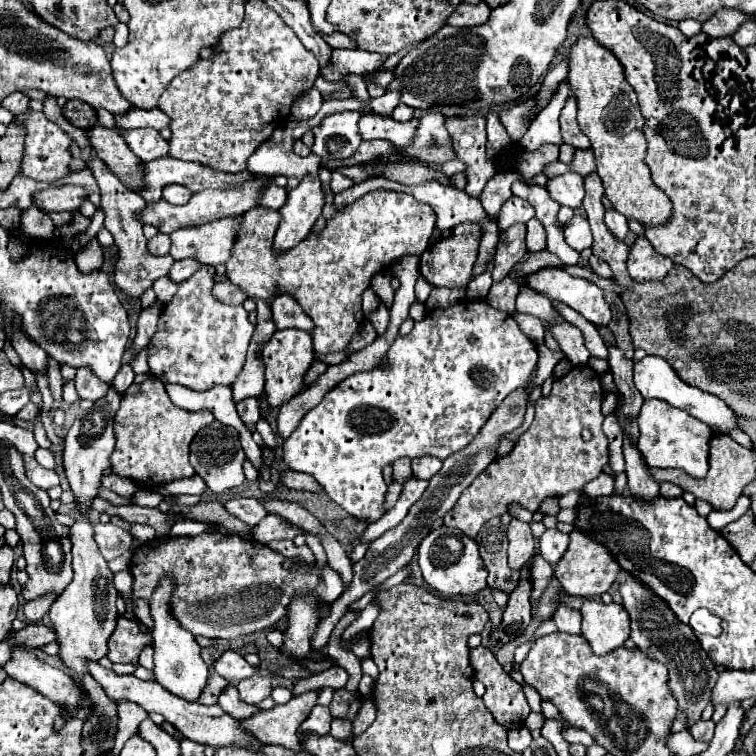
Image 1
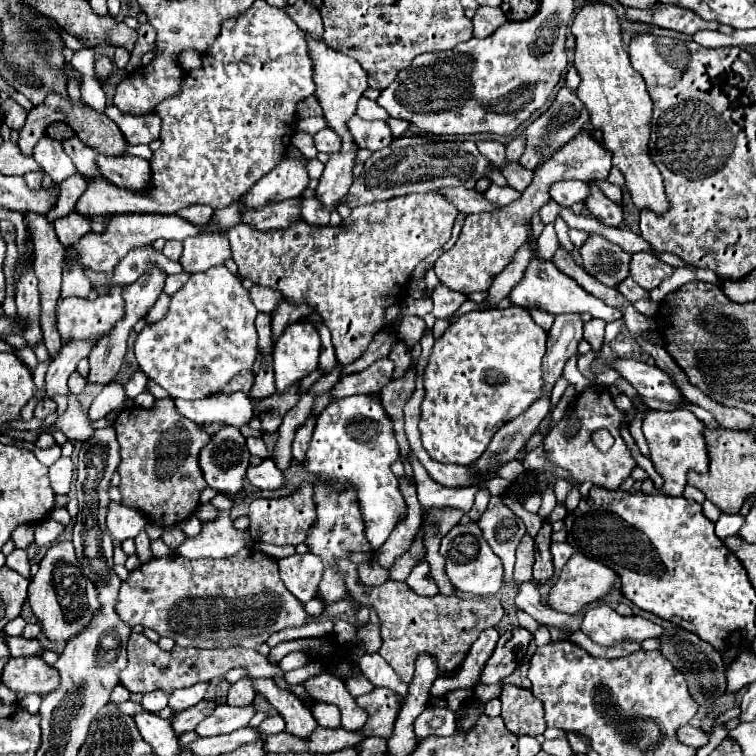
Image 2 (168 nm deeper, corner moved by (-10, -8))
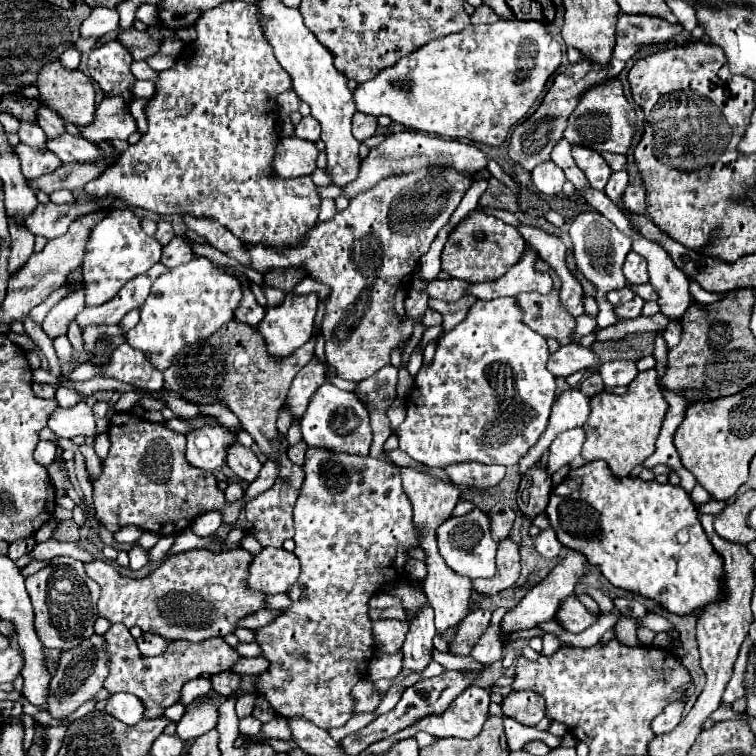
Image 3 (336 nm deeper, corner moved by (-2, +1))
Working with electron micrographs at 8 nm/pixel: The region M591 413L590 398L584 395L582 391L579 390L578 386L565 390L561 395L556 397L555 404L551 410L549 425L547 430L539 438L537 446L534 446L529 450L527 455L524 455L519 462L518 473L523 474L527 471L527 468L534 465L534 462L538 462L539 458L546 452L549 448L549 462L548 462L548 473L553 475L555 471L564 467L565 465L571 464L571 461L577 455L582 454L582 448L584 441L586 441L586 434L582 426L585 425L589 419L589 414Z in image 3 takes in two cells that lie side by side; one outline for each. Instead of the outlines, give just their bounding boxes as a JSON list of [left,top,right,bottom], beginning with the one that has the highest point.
[[518,386,590,474],[548,427,586,475]]

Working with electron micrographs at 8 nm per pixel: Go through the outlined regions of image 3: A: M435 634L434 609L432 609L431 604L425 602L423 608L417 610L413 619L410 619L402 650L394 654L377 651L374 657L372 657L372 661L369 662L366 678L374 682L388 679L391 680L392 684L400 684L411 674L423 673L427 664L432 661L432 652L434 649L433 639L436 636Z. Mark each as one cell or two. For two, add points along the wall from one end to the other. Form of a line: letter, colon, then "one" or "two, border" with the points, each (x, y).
A: two, border (401, 651), (402, 668), (391, 680)

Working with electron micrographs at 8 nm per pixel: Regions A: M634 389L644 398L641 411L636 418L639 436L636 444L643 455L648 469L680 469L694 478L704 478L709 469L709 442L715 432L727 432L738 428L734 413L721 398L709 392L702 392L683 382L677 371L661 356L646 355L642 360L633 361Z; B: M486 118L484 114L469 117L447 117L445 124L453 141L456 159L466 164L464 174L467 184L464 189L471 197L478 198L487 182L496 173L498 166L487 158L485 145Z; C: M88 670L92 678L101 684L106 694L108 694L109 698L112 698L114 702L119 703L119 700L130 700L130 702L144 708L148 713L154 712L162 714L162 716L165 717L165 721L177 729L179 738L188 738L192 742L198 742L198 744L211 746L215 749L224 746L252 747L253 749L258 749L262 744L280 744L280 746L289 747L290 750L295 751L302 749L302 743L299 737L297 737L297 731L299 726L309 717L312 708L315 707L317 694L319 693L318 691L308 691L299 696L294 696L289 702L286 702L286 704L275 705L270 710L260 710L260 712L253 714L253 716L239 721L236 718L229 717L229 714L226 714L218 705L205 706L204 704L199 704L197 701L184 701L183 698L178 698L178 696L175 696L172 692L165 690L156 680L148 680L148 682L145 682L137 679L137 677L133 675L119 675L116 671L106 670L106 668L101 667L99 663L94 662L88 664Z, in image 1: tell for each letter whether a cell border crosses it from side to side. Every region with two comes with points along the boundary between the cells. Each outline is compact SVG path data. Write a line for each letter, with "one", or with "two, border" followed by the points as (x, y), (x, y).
A: two, border (644, 399), (653, 397), (684, 409), (704, 423), (707, 423), (715, 431)
B: one
C: two, border (240, 721), (240, 726), (262, 743)

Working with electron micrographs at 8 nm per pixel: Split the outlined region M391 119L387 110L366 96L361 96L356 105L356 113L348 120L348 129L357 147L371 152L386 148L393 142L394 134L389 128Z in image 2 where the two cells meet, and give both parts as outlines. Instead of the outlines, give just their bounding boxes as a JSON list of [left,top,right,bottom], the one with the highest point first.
[[356,96,391,122],[347,113,394,152]]

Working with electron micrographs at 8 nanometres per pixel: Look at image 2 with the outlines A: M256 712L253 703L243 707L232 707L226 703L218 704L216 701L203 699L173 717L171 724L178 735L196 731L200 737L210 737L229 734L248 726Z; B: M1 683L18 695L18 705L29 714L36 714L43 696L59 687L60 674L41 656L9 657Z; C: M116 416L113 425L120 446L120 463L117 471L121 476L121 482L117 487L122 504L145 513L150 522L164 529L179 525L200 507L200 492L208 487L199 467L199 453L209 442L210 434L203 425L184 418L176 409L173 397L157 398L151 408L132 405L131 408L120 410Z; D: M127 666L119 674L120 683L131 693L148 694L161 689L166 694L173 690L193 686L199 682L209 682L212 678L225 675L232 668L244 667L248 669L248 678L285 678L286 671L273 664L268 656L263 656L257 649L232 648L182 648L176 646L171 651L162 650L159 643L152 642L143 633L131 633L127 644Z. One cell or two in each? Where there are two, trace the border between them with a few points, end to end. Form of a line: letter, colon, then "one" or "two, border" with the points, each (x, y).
A: two, border (218, 704), (194, 728), (195, 730)
B: two, border (17, 694), (19, 692), (32, 691), (42, 697)
C: one
D: one

